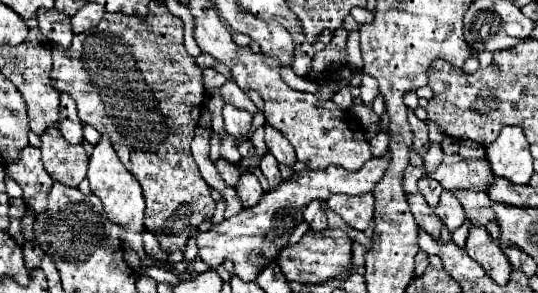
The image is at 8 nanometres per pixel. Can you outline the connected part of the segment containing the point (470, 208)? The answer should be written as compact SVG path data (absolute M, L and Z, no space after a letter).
M452 191L452 195L456 195L456 199L460 201L466 219L472 225L482 225L488 229L490 237L496 241L500 237L500 227L494 219L494 211L490 207L490 197L482 191Z

